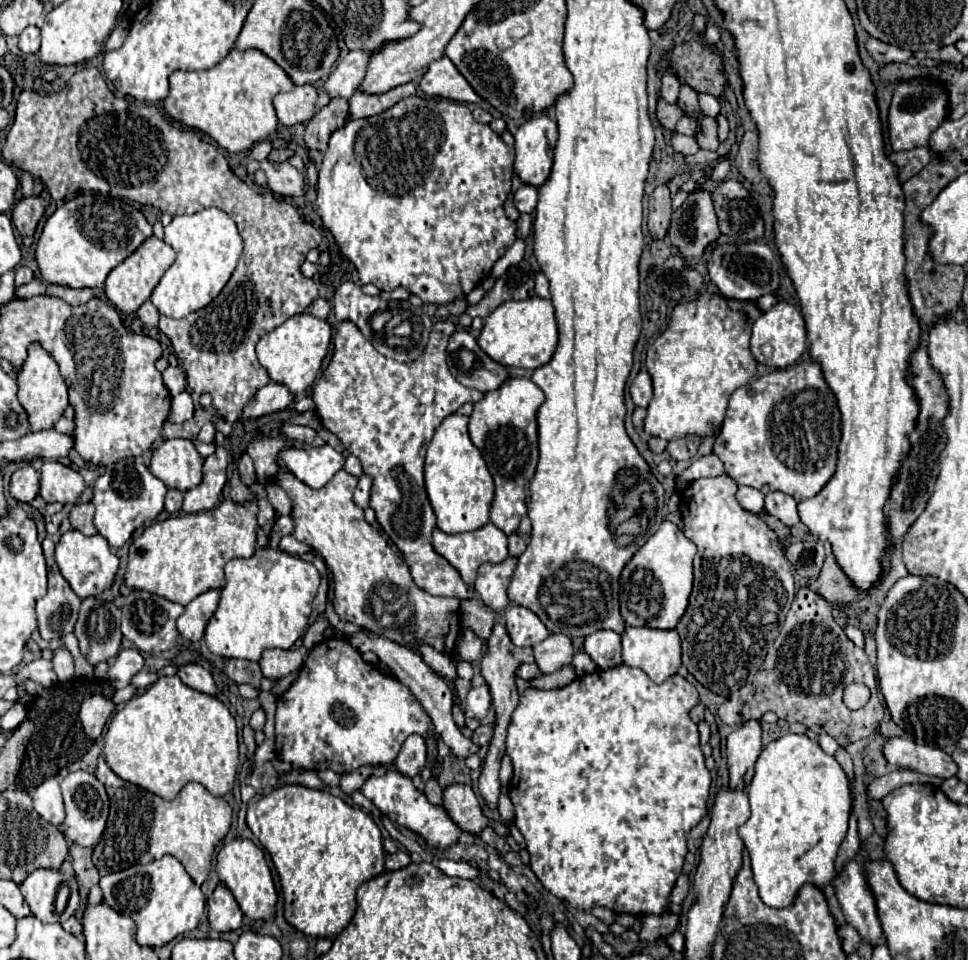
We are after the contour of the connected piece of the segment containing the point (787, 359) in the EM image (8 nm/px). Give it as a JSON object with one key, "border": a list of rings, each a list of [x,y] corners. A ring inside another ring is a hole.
{"border":[[[777,302],[771,310],[763,312],[753,324],[751,352],[755,360],[771,368],[787,368],[797,362],[797,358],[807,350],[807,330],[805,320],[799,310],[787,302]]]}

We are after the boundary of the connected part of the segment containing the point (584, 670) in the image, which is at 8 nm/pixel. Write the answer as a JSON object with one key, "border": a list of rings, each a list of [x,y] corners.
{"border":[[[585,652],[575,654],[575,656],[573,656],[571,666],[573,666],[573,670],[575,670],[575,674],[577,674],[577,676],[591,674],[591,672],[595,672],[595,670],[597,670],[595,662],[591,662],[591,658],[587,658],[587,654],[585,654]]]}

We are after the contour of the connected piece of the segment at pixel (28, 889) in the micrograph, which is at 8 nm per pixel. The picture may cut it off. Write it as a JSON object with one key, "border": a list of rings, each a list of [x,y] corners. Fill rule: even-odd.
{"border":[[[39,868],[21,884],[31,914],[41,922],[65,922],[79,908],[79,886],[75,876],[59,870]]]}

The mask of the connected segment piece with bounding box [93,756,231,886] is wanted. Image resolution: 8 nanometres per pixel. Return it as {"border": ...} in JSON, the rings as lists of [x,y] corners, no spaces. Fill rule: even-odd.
{"border":[[[101,756],[97,762],[95,776],[99,778],[99,782],[105,784],[105,790],[111,800],[107,828],[99,844],[93,848],[93,864],[97,866],[99,874],[105,876],[135,864],[149,864],[153,860],[163,858],[165,854],[171,854],[183,864],[185,872],[193,878],[193,882],[201,886],[209,874],[215,846],[229,832],[231,806],[223,798],[211,796],[197,782],[189,782],[171,802],[165,802],[159,796],[145,790],[145,802],[143,802],[143,790],[139,786],[121,780]]]}

